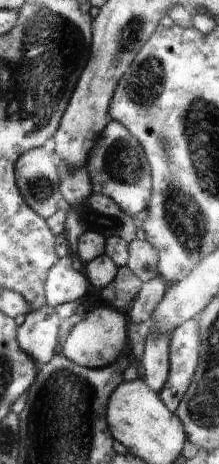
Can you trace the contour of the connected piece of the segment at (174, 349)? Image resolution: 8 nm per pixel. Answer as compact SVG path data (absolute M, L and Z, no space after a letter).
M192 318L183 325L171 331L169 349L170 373L166 385L160 389L159 396L170 410L176 411L178 404L198 369L200 361L200 331L198 331L198 319Z

